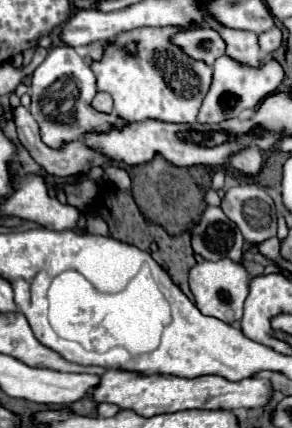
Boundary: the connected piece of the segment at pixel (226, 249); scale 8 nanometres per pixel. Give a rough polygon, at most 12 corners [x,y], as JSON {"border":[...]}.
{"border":[[219,206],[191,232],[205,260],[241,262],[245,238]]}

